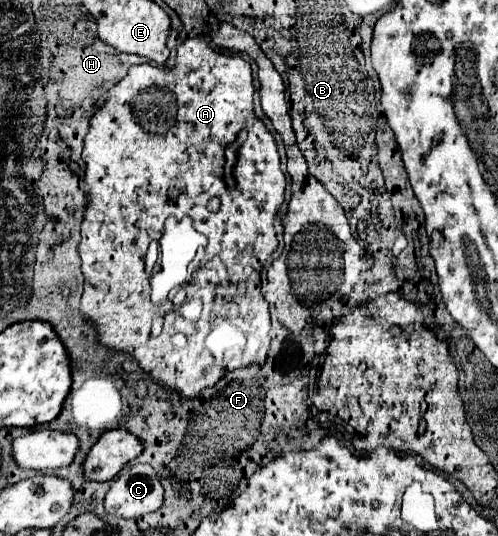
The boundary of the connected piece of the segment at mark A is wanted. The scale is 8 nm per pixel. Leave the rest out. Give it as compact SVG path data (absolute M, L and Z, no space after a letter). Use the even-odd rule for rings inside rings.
M201 35L189 37L177 45L173 67L151 67L145 63L133 65L129 73L109 89L109 99L93 113L85 135L83 181L87 189L87 203L83 209L79 243L85 289L79 311L93 323L97 341L103 343L103 347L131 355L153 383L177 391L181 399L195 399L203 389L213 387L229 371L263 365L269 353L271 319L268 303L261 295L261 269L279 247L275 223L277 211L285 201L285 175L279 165L273 135L253 113L253 91L251 65L243 57L217 53L203 41ZM143 123L149 123L151 131L147 131ZM241 129L249 132L237 153L237 163L233 167L235 187L231 189L225 185L225 147L235 141ZM171 189L173 201L167 197ZM213 197L221 201L221 207L215 213L207 209L207 203ZM169 215L175 215L177 219L183 215L191 217L195 229L209 239L207 251L201 252L199 258L195 256L188 267L190 275L198 268L208 268L203 269L205 277L197 279L197 289L188 289L189 286L185 285L184 302L201 300L203 311L197 327L183 317L167 315L169 319L165 321L163 333L153 337L151 323L155 305L149 299L149 279L143 265L149 243L153 239L161 239L163 225Z

